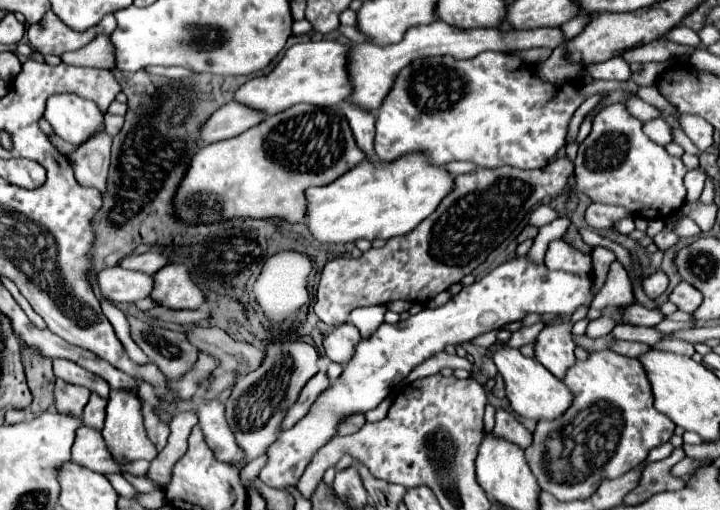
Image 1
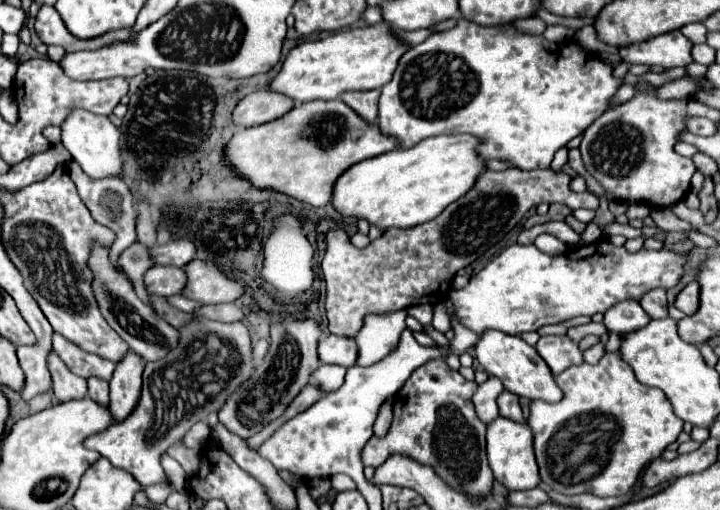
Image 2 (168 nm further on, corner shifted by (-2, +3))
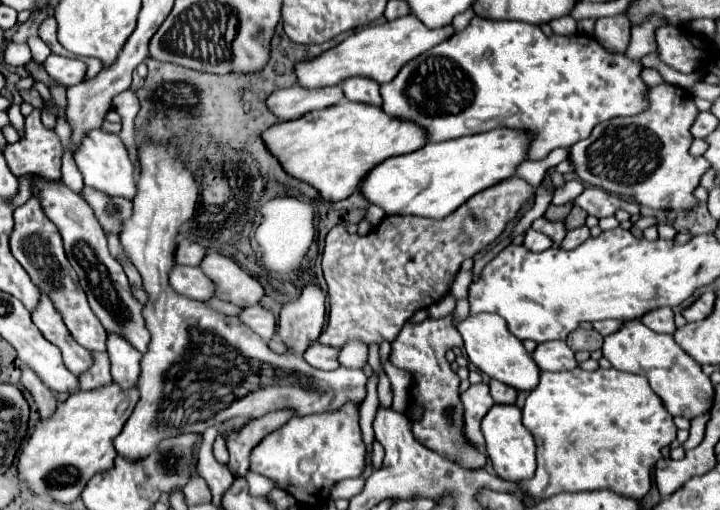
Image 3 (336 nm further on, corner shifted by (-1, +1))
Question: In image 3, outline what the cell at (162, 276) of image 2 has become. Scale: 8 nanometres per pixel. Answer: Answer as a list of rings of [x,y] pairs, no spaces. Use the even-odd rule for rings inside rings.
[[[174,266],[170,270],[170,286],[174,292],[192,298],[192,300],[208,300],[214,296],[214,284],[202,274],[200,268],[192,266]]]

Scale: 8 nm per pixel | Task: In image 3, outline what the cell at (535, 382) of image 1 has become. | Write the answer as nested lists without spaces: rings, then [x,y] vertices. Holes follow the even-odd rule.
[[[478,314],[478,316],[468,316],[458,324],[458,332],[464,338],[464,350],[470,358],[470,362],[490,378],[512,386],[516,390],[530,392],[540,384],[540,368],[534,362],[532,354],[524,348],[524,344],[510,334],[506,328],[506,322],[500,316],[494,314]]]

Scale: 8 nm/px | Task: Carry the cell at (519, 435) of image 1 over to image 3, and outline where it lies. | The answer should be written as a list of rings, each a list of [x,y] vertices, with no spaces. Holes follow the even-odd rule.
[[[490,380],[490,396],[494,398],[496,404],[514,404],[516,402],[516,390],[500,384],[496,380]]]

